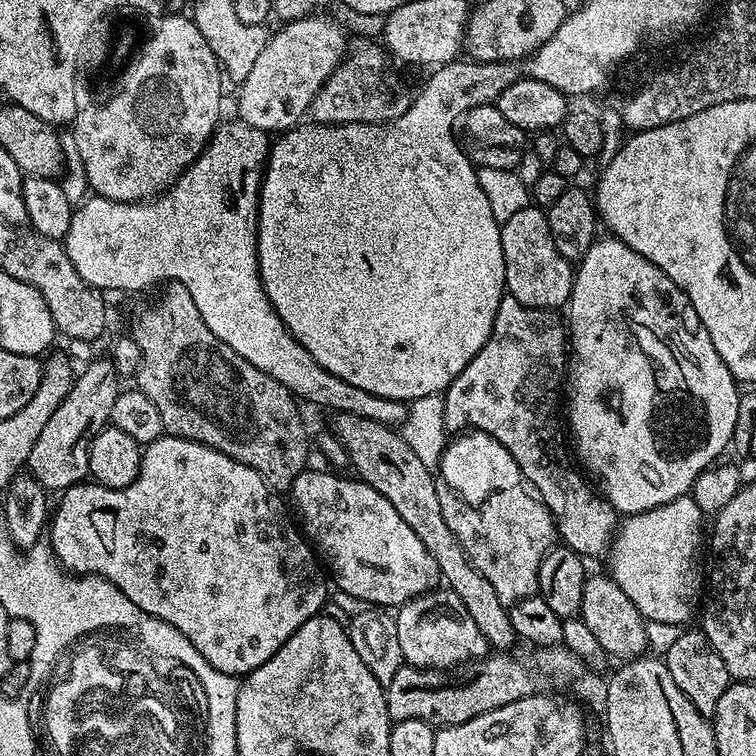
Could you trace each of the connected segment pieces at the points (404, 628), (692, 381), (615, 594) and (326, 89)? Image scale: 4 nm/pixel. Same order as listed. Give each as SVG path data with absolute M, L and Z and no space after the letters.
M447 590L423 592L415 600L399 605L394 615L405 665L440 670L445 667L444 652L457 656L460 662L471 662L489 655L488 640L482 630L474 626L474 618L466 614L466 606L462 606L462 598L458 598L458 594Z
M597 239L590 246L590 250L575 265L572 277L572 297L566 305L566 332L570 337L570 359L566 364L566 424L570 429L571 439L572 436L576 439L575 455L580 455L588 467L587 475L596 476L595 483L617 513L633 516L639 512L654 510L666 502L674 502L674 498L679 496L689 495L698 474L713 467L723 457L720 455L724 448L726 452L732 442L734 422L738 422L741 389L738 381L730 374L726 362L718 358L718 350L714 350L714 342L710 342L710 334L706 334L706 326L702 326L702 318L698 318L698 310L694 310L688 295L661 268L642 258L642 254L630 250L630 246L626 246L621 240L607 239Z
M589 575L585 579L579 619L586 622L594 638L598 638L598 646L602 646L602 650L608 653L609 657L616 659L617 656L617 661L620 662L643 657L647 653L644 651L648 648L649 625L638 610L638 606L634 606L634 602L626 598L622 586L618 586L618 582L614 582L611 575L603 575Z
M379 43L376 44L352 48L350 54L345 55L332 71L328 81L318 90L310 109L311 119L315 123L383 124L386 120L406 114L410 106L410 92L408 96L407 86L392 69L393 61L389 53Z

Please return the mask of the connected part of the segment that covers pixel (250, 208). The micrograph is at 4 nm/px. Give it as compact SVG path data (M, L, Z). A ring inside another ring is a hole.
M239 118L233 120L233 124L224 122L217 127L200 157L159 196L134 204L114 202L98 195L85 199L73 211L66 237L70 262L74 262L74 270L78 270L89 286L109 293L140 292L158 280L186 286L186 290L190 290L190 298L194 298L194 306L198 306L198 314L202 314L202 322L206 322L206 326L210 326L210 330L214 330L214 334L218 334L218 338L222 338L234 354L242 354L250 366L258 366L258 370L282 382L293 397L301 401L304 399L308 404L317 404L320 408L332 408L333 413L345 412L380 420L380 411L386 408L386 401L366 390L358 390L358 386L350 386L350 382L342 382L342 378L318 366L318 362L314 362L314 354L292 337L268 301L258 270L256 231L260 183L264 167L268 165L270 136L265 129L245 124Z

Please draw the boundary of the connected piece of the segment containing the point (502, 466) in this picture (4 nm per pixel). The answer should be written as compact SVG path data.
M464 430L457 436L460 436L457 440L449 439L445 443L438 469L439 479L448 483L445 484L447 491L459 496L467 504L479 506L486 502L486 498L490 498L490 494L521 487L518 462L514 462L514 454L510 454L510 450L506 450L498 438L475 430Z

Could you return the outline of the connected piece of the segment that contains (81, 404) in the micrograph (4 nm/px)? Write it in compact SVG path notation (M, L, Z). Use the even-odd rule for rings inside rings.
M108 358L94 361L81 376L79 373L75 377L70 394L60 403L58 410L50 414L50 422L46 422L42 434L38 434L38 442L34 442L34 450L30 450L26 465L27 471L49 493L63 493L65 488L72 488L88 476L88 451L92 437L109 427L120 391L121 377L116 375Z

